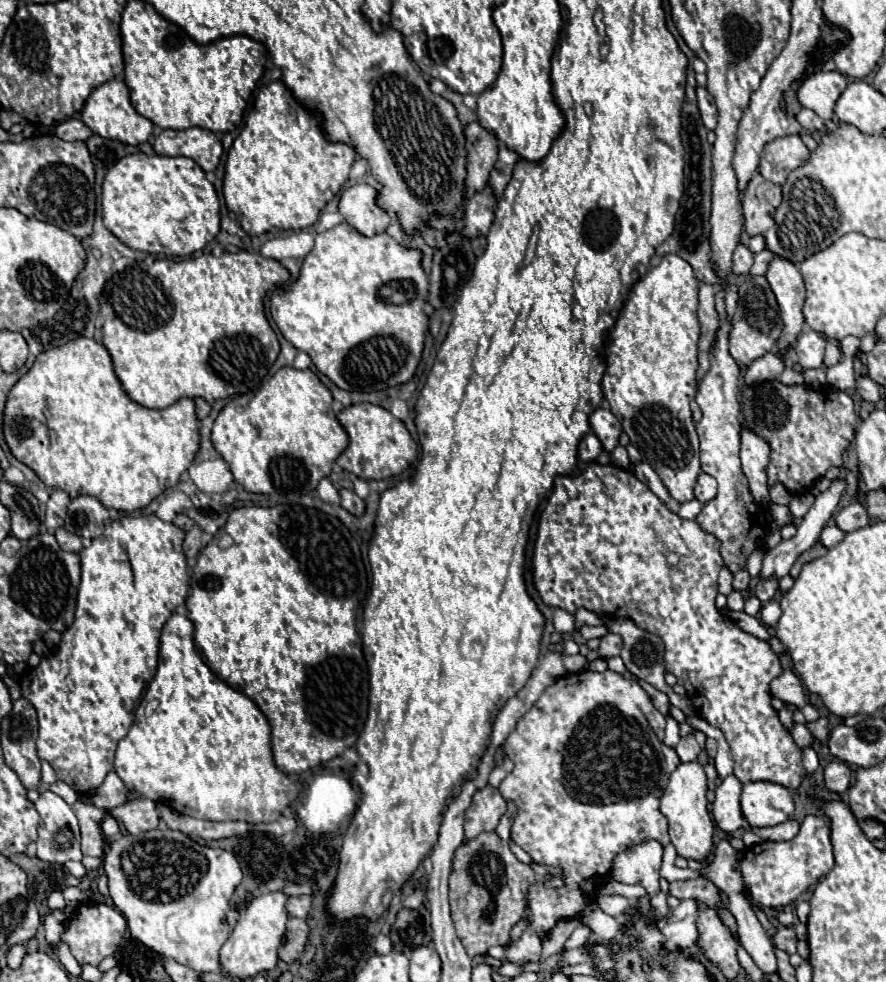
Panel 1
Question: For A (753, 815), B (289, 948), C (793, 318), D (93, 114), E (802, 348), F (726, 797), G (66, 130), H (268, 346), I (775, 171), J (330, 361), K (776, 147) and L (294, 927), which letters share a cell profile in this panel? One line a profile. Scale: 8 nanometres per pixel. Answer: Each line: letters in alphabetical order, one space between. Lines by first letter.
A
B L
C
D
E
F
G
H
I K
J

